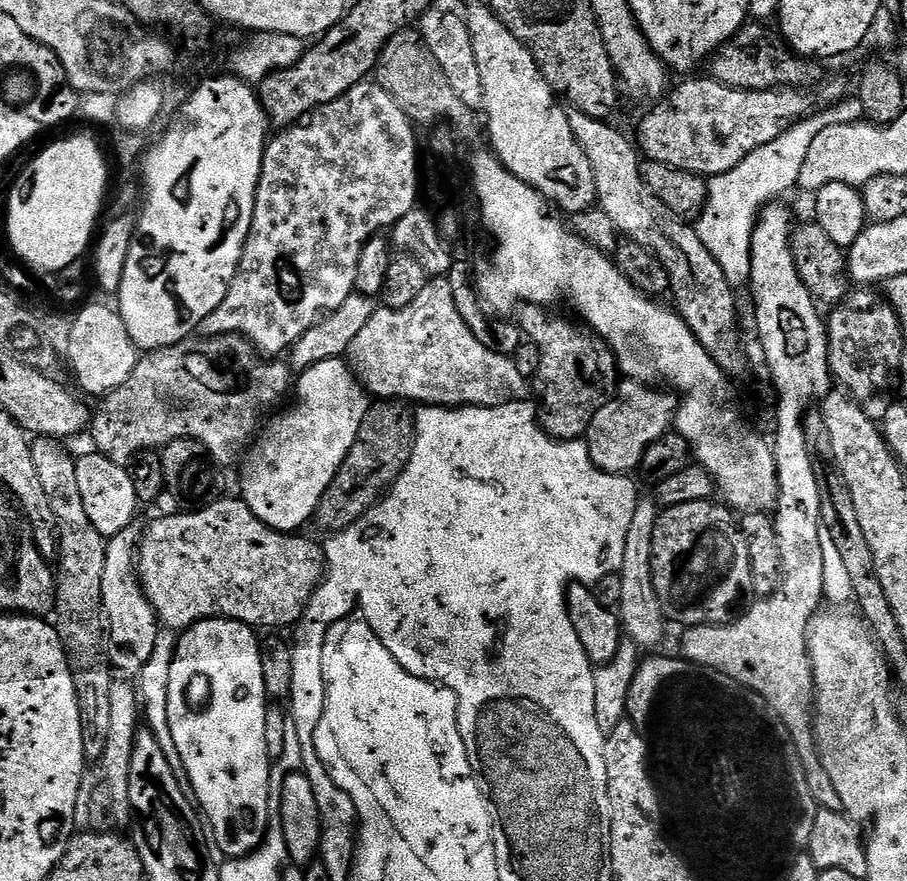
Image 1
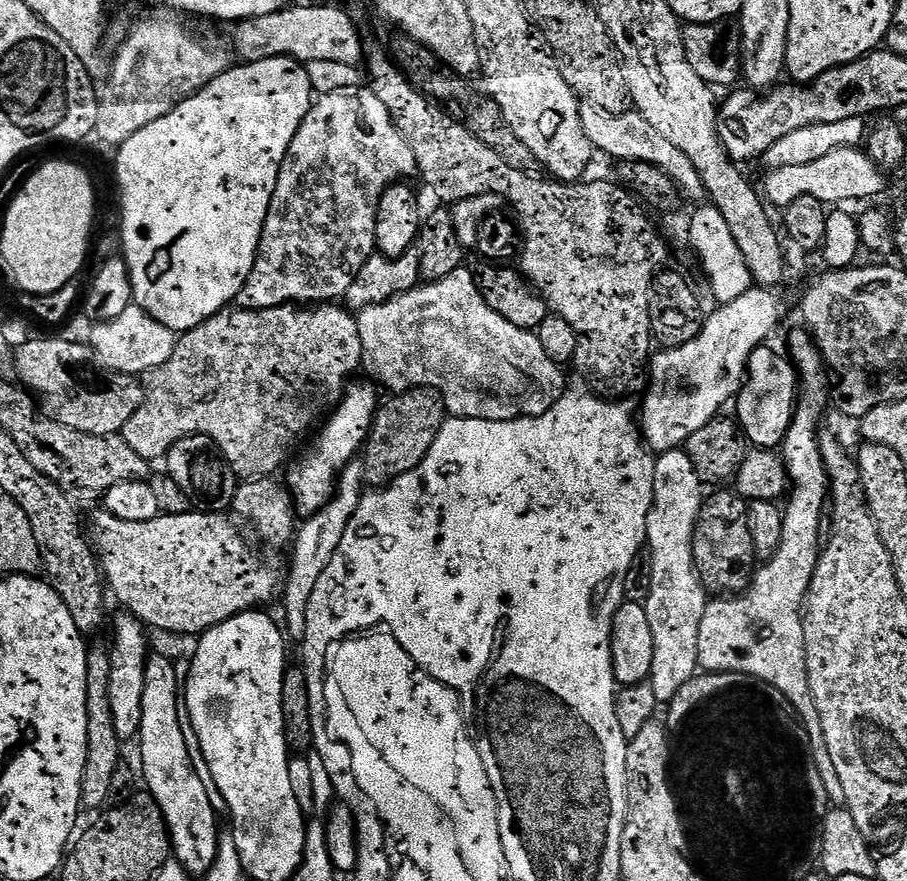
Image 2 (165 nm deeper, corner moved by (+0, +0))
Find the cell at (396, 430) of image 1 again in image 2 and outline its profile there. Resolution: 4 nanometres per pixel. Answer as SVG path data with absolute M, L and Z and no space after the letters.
M411 388L408 392L393 395L392 400L383 401L382 406L377 407L376 416L372 419L372 429L368 431L367 441L362 449L362 469L365 481L372 486L384 486L412 468L417 468L426 458L430 446L434 442L437 430L446 419L444 405L439 396L431 388Z

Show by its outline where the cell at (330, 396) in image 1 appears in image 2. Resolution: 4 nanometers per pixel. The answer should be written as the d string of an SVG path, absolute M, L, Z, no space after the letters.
M372 382L356 383L349 383L344 389L344 396L340 403L332 409L330 415L323 421L322 427L315 433L317 436L312 448L306 449L300 457L297 455L287 465L286 487L292 493L293 505L301 517L307 518L315 515L332 500L340 473L363 449L368 438L368 431L372 429L372 419L376 416L378 407L377 385Z

